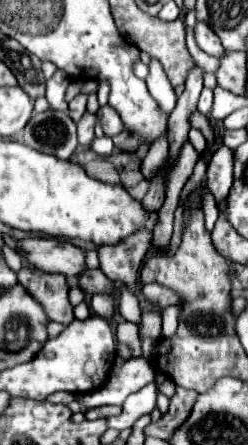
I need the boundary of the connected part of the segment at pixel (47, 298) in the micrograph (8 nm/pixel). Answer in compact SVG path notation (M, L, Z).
M23 266L19 270L19 282L43 304L49 320L61 324L71 324L75 320L73 306L67 298L67 278L63 278L61 274L33 272L31 268Z

